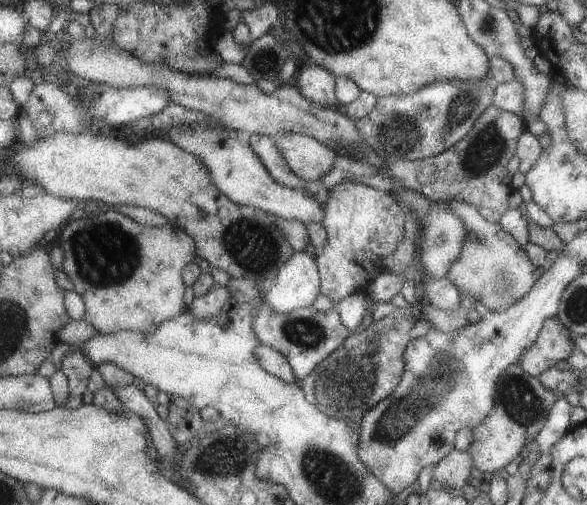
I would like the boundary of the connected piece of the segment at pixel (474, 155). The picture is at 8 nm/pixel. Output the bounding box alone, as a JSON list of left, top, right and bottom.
[319,104,525,223]

